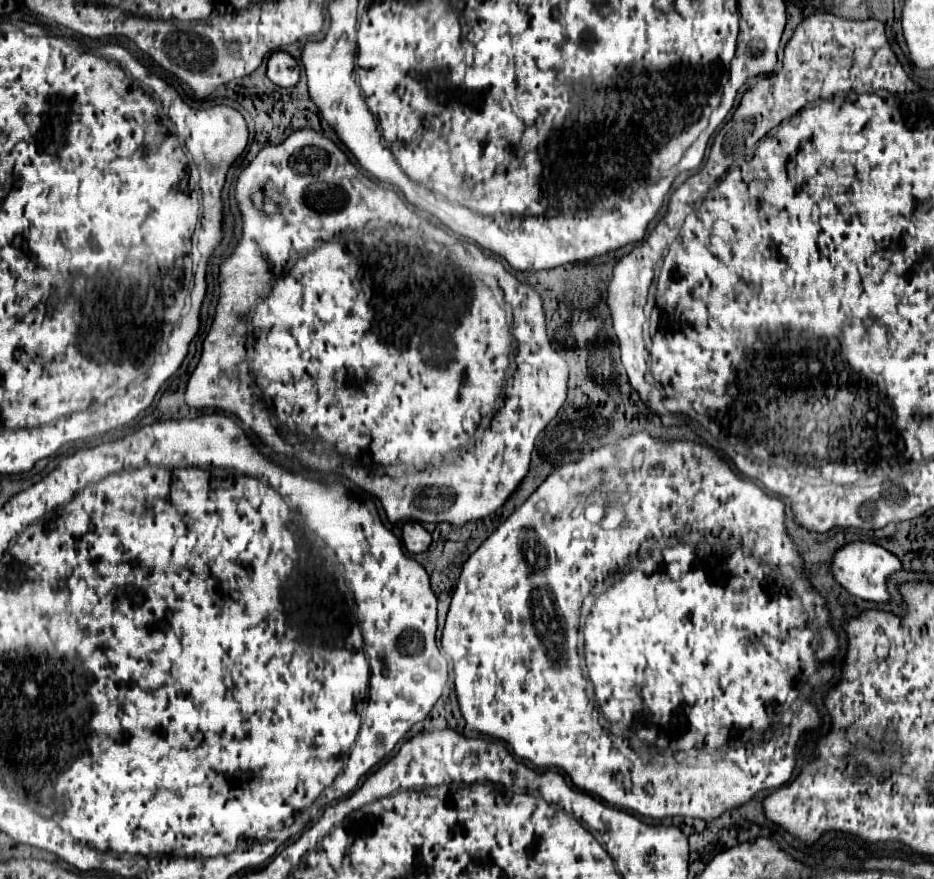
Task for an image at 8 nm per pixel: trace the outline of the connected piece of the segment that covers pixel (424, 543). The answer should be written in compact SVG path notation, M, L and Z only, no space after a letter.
M407 521L403 525L403 543L409 553L421 553L431 545L431 535L417 521Z

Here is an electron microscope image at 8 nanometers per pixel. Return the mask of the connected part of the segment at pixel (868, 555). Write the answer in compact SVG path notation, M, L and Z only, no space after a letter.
M867 541L845 543L843 547L839 547L833 553L833 561L831 561L831 575L841 587L845 587L855 597L875 601L875 603L889 601L885 581L891 573L895 573L899 569L901 569L901 561L893 553L889 553L887 549L883 549L877 543L867 543Z

